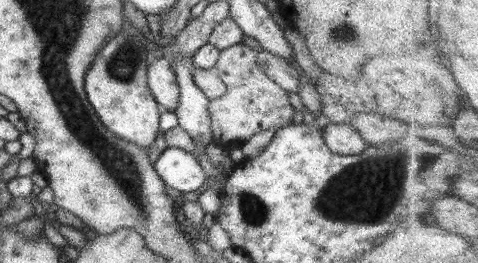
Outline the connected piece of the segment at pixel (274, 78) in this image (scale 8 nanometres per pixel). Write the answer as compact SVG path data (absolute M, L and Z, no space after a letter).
M261 48L255 52L256 66L278 87L286 92L296 92L298 90L299 71L284 60Z

